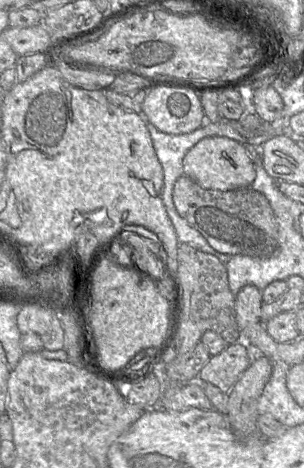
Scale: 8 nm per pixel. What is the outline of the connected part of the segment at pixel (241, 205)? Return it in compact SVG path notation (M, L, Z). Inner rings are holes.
M182 175L174 183L172 198L178 214L219 253L268 259L279 246L274 212L266 197L250 187L229 191L205 189Z

